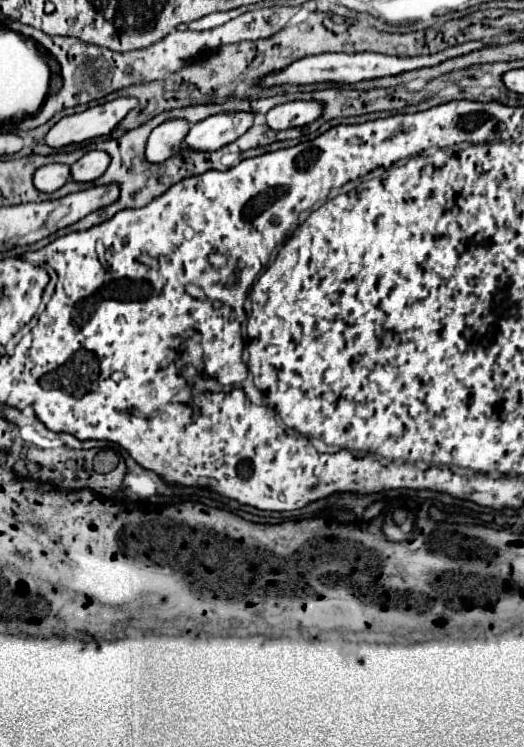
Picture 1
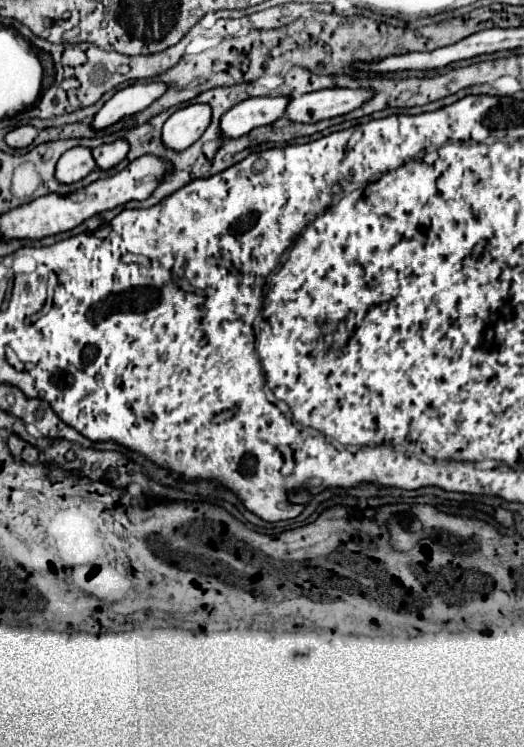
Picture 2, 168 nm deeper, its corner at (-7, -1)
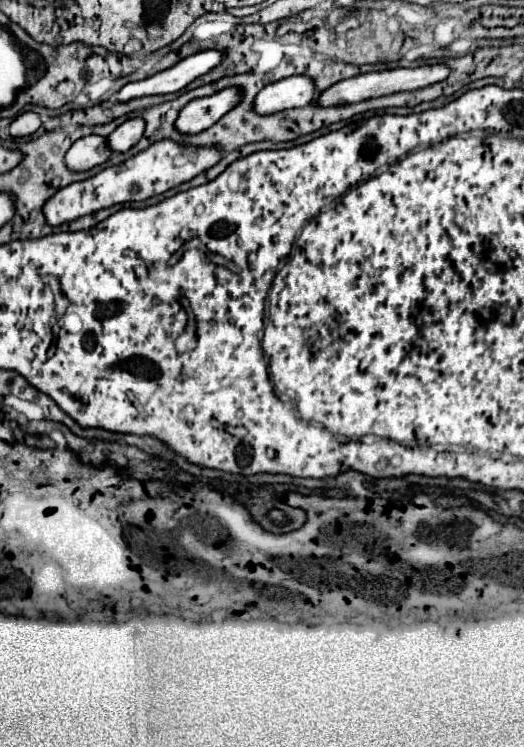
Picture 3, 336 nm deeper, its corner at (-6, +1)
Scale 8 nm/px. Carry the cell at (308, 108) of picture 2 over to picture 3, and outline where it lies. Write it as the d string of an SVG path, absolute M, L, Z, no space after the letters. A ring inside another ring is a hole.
M436 63L436 65L424 65L424 67L416 67L416 69L404 69L404 67L396 67L396 69L386 69L386 71L376 71L376 73L366 73L366 75L356 75L352 79L340 81L336 85L332 85L330 89L326 89L322 95L318 95L314 99L314 103L320 105L348 105L348 103L358 103L358 101L366 101L372 97L382 97L382 95L392 95L398 91L414 91L414 89L422 89L426 85L434 85L438 81L444 81L450 75L450 67L446 63Z

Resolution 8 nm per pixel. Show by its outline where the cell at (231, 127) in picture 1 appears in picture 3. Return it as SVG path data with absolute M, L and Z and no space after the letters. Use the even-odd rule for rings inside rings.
M292 75L276 83L266 85L254 103L254 111L260 115L272 115L292 107L304 107L316 97L314 79L308 75Z

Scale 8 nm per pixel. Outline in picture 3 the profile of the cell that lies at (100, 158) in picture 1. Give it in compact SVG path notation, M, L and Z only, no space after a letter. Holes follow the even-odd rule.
M134 117L124 121L122 125L118 125L110 135L108 135L108 143L110 149L116 153L124 153L128 151L132 145L136 145L142 139L146 121L142 121L142 117Z

